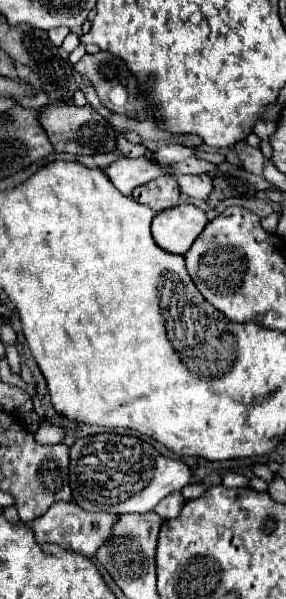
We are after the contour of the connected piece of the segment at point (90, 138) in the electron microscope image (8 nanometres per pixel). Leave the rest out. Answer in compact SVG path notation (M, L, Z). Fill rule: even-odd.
M56 105L40 111L40 123L48 133L50 143L54 145L56 153L70 153L70 155L98 155L98 153L114 153L116 147L116 129L98 115L90 105L76 107L76 105Z

